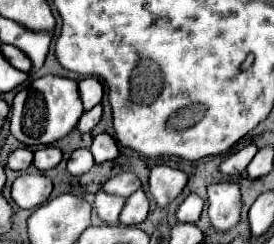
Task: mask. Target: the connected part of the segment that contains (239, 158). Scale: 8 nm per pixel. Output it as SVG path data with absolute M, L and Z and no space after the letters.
M245 145L241 151L233 153L231 157L227 157L221 163L221 173L223 175L237 175L237 173L245 171L245 167L251 163L251 159L255 157L255 153L257 153L255 145Z

